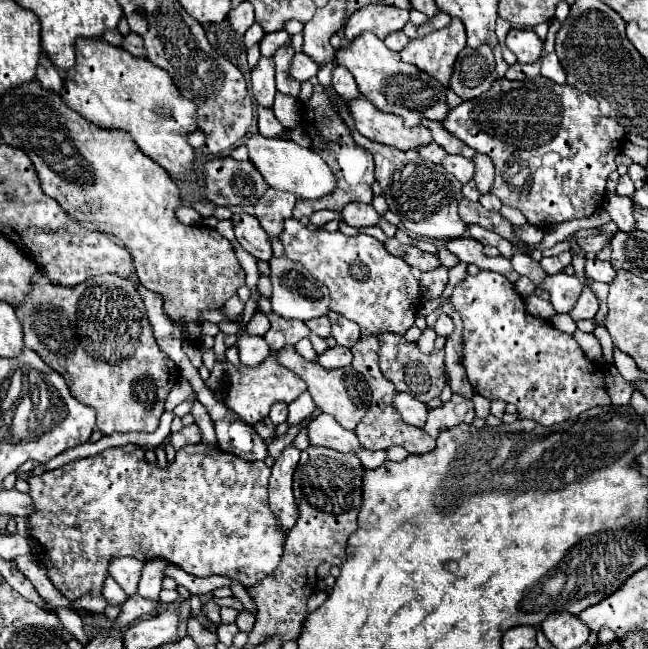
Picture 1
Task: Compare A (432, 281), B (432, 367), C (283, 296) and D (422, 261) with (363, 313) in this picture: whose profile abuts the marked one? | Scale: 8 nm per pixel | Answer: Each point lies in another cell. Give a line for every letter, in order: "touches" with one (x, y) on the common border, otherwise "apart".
A: touches (419, 290)
B: touches (391, 332)
C: touches (312, 275)
D: touches (396, 255)

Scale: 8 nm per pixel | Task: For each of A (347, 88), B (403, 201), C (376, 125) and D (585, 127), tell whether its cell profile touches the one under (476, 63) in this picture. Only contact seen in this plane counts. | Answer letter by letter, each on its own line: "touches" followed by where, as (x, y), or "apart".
A: apart
B: apart
C: apart
D: touches (483, 92)

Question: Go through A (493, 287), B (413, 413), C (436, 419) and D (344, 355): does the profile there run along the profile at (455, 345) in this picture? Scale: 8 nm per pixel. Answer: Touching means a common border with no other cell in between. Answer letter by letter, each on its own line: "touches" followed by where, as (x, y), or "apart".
A: touches (462, 345)
B: apart
C: touches (463, 395)
D: apart

